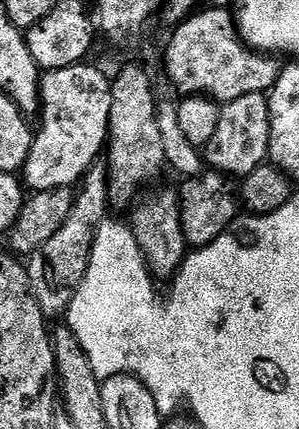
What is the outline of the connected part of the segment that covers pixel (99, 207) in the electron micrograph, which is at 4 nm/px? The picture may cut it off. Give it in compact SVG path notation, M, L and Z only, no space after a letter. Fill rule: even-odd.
M96 164L83 176L77 187L68 220L60 224L60 232L56 232L56 236L52 236L52 240L44 243L35 254L29 255L30 287L47 319L61 319L70 309L72 300L88 272L90 245L93 243L94 234L107 221L106 210L110 209L110 185L106 167Z

